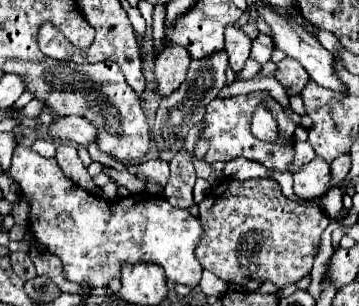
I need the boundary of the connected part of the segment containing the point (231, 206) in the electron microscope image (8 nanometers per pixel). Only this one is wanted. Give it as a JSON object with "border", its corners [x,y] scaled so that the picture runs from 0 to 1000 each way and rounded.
{"border":[[[696,582],[696,588],[618,588],[585,614],[574,647],[552,667],[557,680],[557,732],[563,732],[563,784],[546,810],[546,843],[563,876],[602,895],[613,915],[635,928],[680,935],[696,915],[758,922],[774,948],[825,928],[836,908],[864,895],[903,745],[919,732],[919,706],[903,693],[891,660],[908,634],[847,654],[841,667],[808,654],[786,634],[780,601],[758,582]]]}

